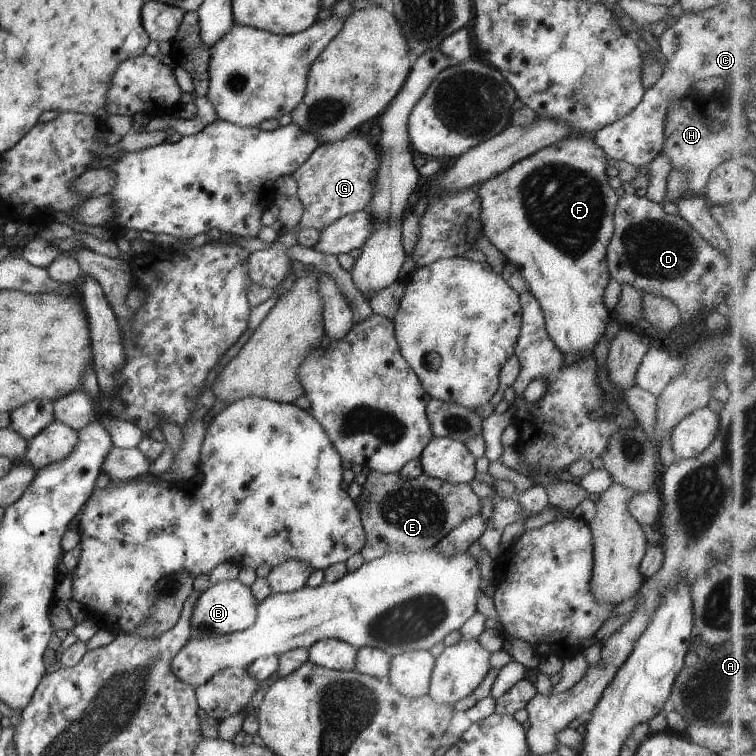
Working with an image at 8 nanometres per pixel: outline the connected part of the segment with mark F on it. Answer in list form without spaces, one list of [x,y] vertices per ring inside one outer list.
[[[564,137],[487,178],[476,193],[483,222],[482,235],[505,255],[506,262],[517,266],[527,282],[528,292],[539,304],[549,340],[563,356],[578,355],[575,362],[592,356],[595,344],[610,321],[609,312],[603,306],[603,288],[610,278],[605,246],[613,233],[613,210],[618,197],[607,183],[607,160],[593,144],[593,137]]]

